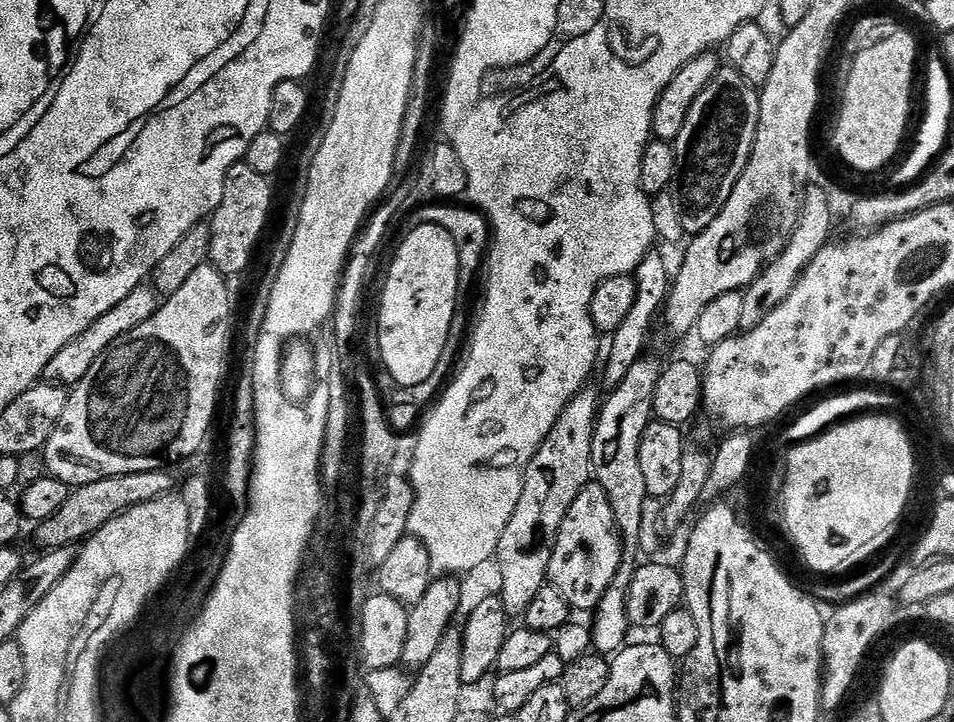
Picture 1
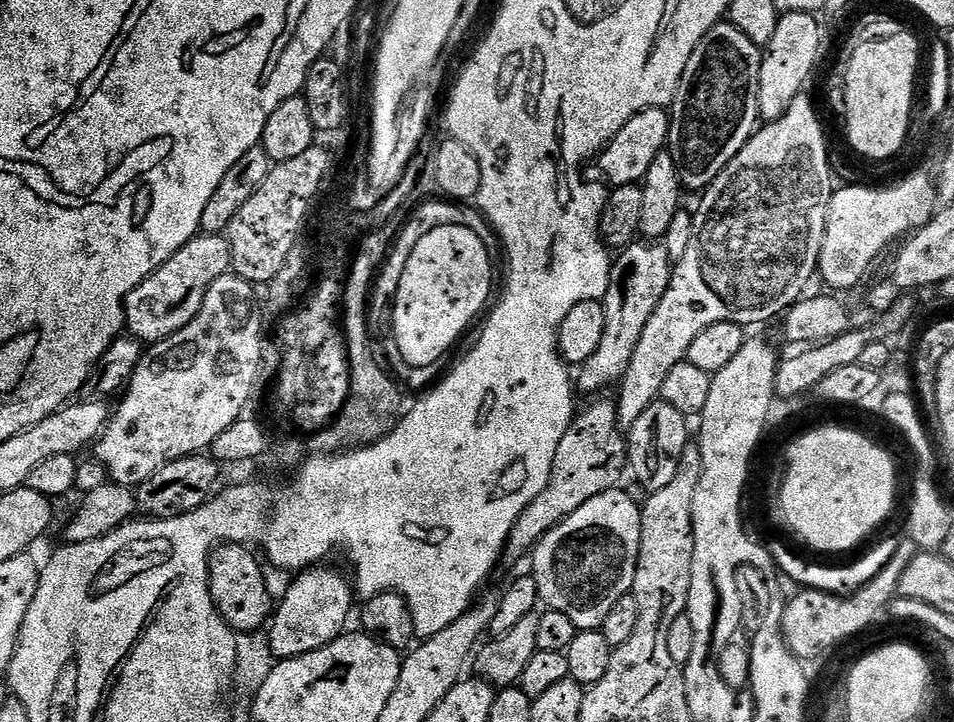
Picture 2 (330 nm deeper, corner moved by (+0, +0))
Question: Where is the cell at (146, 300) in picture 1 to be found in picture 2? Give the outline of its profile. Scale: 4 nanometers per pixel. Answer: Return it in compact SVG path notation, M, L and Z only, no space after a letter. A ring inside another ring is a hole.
M197 234L192 237L192 239L187 240L185 244L183 244L175 254L167 260L165 264L161 264L159 268L153 270L147 278L142 281L138 285L137 288L132 291L127 298L124 300L124 318L123 318L123 323L126 325L126 332L128 328L127 335L129 337L135 338L141 342L155 342L158 340L165 340L166 337L168 336L173 336L175 332L178 330L182 330L184 327L187 326L191 320L193 320L194 317L198 314L198 310L202 307L204 304L204 295L206 294L206 290L208 289L209 284L212 283L213 279L217 276L223 276L225 273L229 271L230 264L230 253L228 251L228 246L225 240L225 237L220 234L212 234L212 235L204 235L204 234Z

